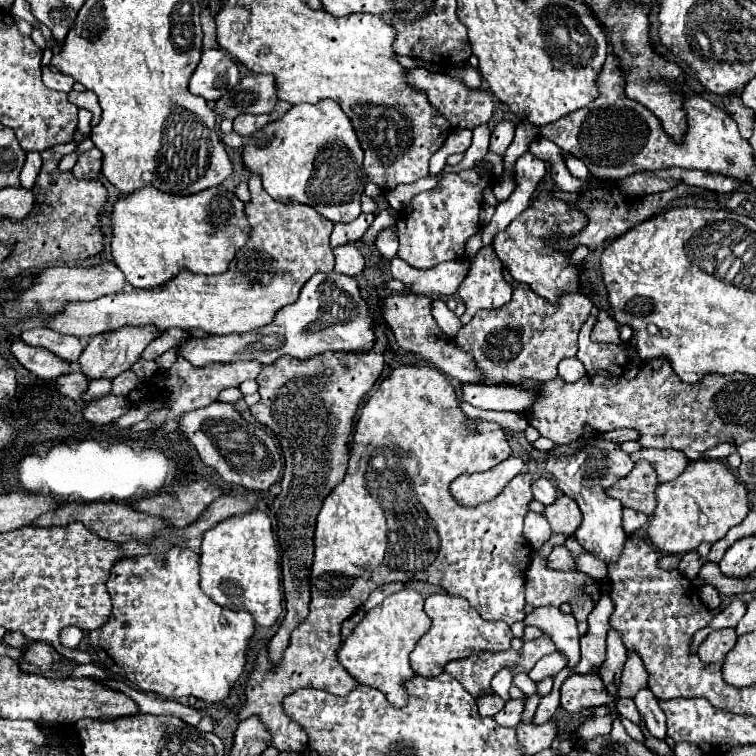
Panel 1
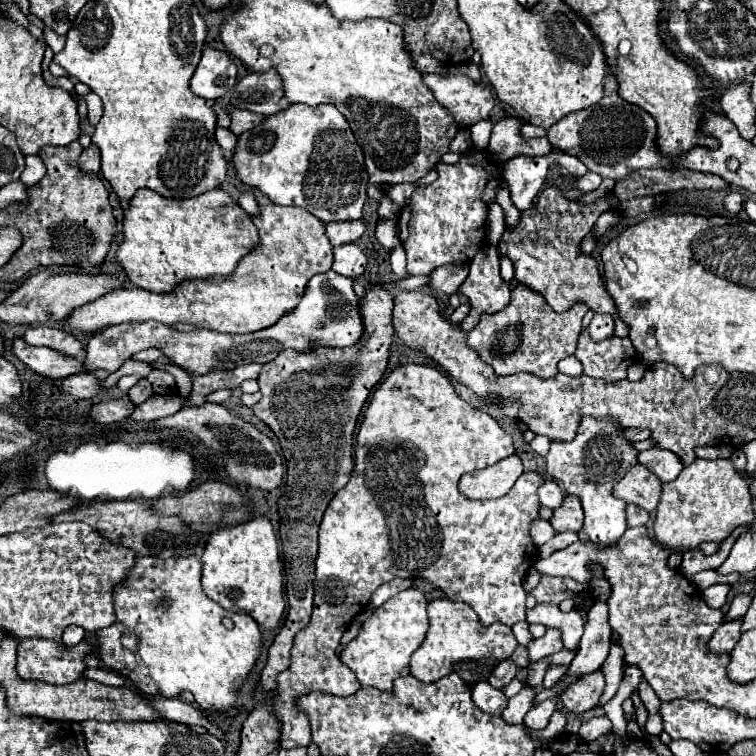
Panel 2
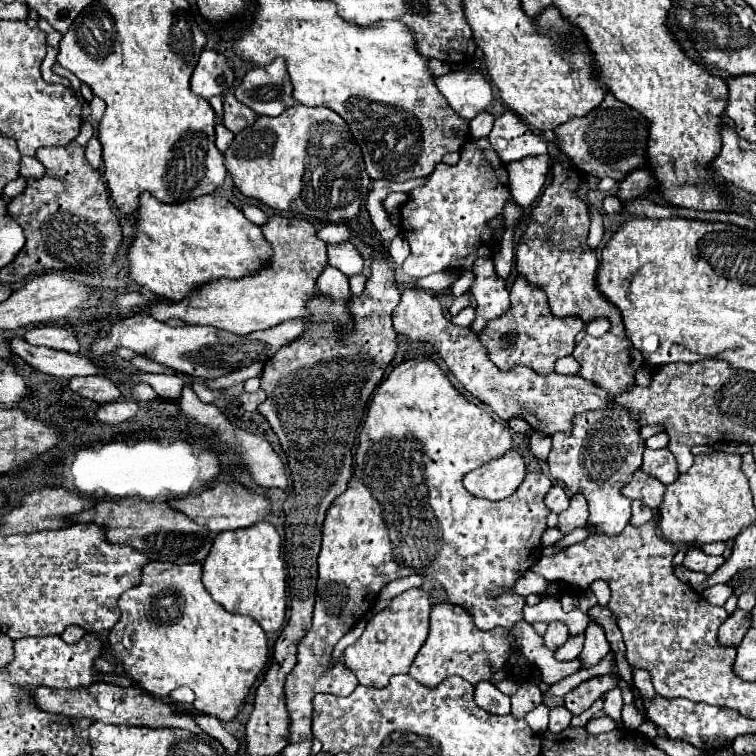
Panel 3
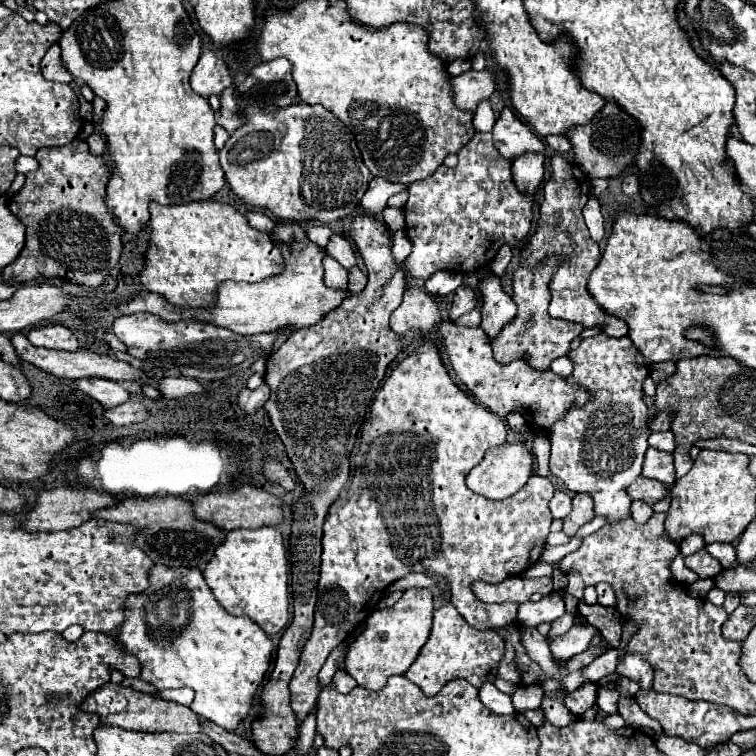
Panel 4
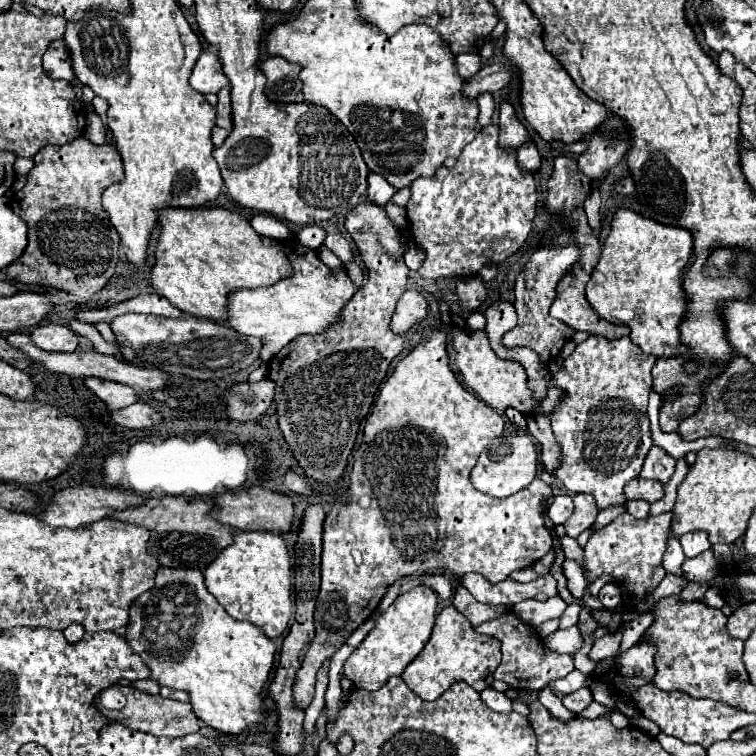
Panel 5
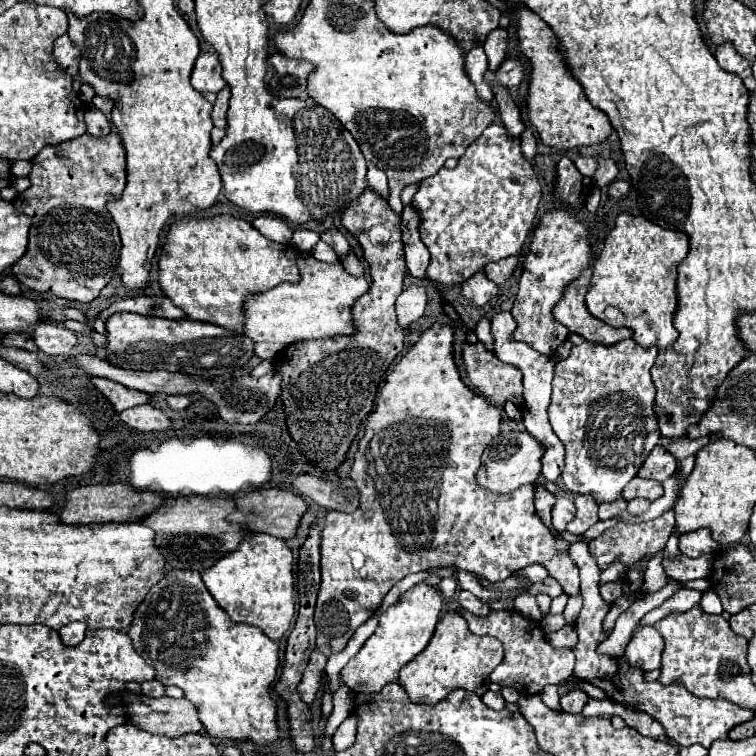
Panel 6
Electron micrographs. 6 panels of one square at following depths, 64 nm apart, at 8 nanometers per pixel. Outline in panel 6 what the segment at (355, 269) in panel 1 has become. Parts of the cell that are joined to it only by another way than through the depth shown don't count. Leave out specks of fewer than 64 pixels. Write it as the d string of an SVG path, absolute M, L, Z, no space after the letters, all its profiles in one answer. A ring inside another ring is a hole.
M328 230L328 232L320 234L320 238L322 238L328 246L332 246L332 250L338 254L338 258L348 256L350 250L352 250L350 244L348 244L348 240L346 240L346 236L344 236L342 232L338 232L338 230Z

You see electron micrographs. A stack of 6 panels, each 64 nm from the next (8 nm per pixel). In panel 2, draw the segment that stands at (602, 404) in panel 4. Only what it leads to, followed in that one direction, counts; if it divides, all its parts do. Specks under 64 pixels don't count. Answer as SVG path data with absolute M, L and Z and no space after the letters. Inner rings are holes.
M586 328L580 332L574 356L582 362L586 376L616 382L620 378L626 378L626 368L636 362L638 354L630 338L614 336L612 340L592 342ZM584 418L576 432L576 438L568 444L552 442L550 452L546 454L546 470L552 480L556 480L568 494L580 498L584 508L584 526L578 532L582 542L594 542L612 546L616 544L626 530L626 504L612 496L612 488L624 474L638 462L636 450L630 448L630 442L622 438L622 428L614 424L600 424L600 420Z

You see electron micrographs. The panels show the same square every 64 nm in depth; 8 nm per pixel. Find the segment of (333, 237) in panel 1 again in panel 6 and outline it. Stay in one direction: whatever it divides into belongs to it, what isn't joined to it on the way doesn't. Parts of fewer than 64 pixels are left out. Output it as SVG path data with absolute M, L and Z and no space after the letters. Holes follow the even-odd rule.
M304 228L296 230L294 236L292 236L292 244L294 244L296 248L304 250L304 252L310 252L310 250L316 246L318 240L320 240L320 234L318 234L318 232L314 232L314 230L304 230Z

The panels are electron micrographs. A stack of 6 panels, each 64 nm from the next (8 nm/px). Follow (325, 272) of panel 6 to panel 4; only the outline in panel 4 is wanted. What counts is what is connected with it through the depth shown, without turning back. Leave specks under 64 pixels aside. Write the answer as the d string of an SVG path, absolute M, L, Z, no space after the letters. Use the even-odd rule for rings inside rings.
M292 220L276 222L272 230L272 240L282 252L282 272L276 276L268 276L258 284L248 282L232 282L224 280L216 290L216 304L208 308L182 308L184 316L190 316L200 322L210 322L222 328L228 328L240 336L260 334L260 332L274 332L284 326L292 326L294 330L316 324L324 314L338 308L348 292L336 292L324 286L324 266L322 260L326 256L324 248L310 242L304 226Z

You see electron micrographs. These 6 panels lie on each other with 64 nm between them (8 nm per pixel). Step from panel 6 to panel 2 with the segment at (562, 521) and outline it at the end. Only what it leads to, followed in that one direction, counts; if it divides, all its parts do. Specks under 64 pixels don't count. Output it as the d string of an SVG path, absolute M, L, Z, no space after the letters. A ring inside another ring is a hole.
M546 480L540 488L538 488L538 498L540 498L540 504L542 506L548 506L548 508L558 508L562 504L562 490L560 486L554 482L554 480Z

